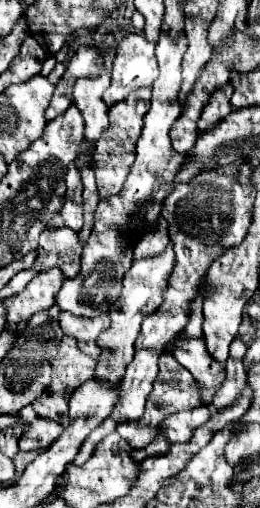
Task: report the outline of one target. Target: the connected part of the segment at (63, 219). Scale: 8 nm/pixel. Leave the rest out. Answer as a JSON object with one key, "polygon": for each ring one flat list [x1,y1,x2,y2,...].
{"polygon":[[66,199,64,207,48,221,48,227,82,229,82,199]]}

